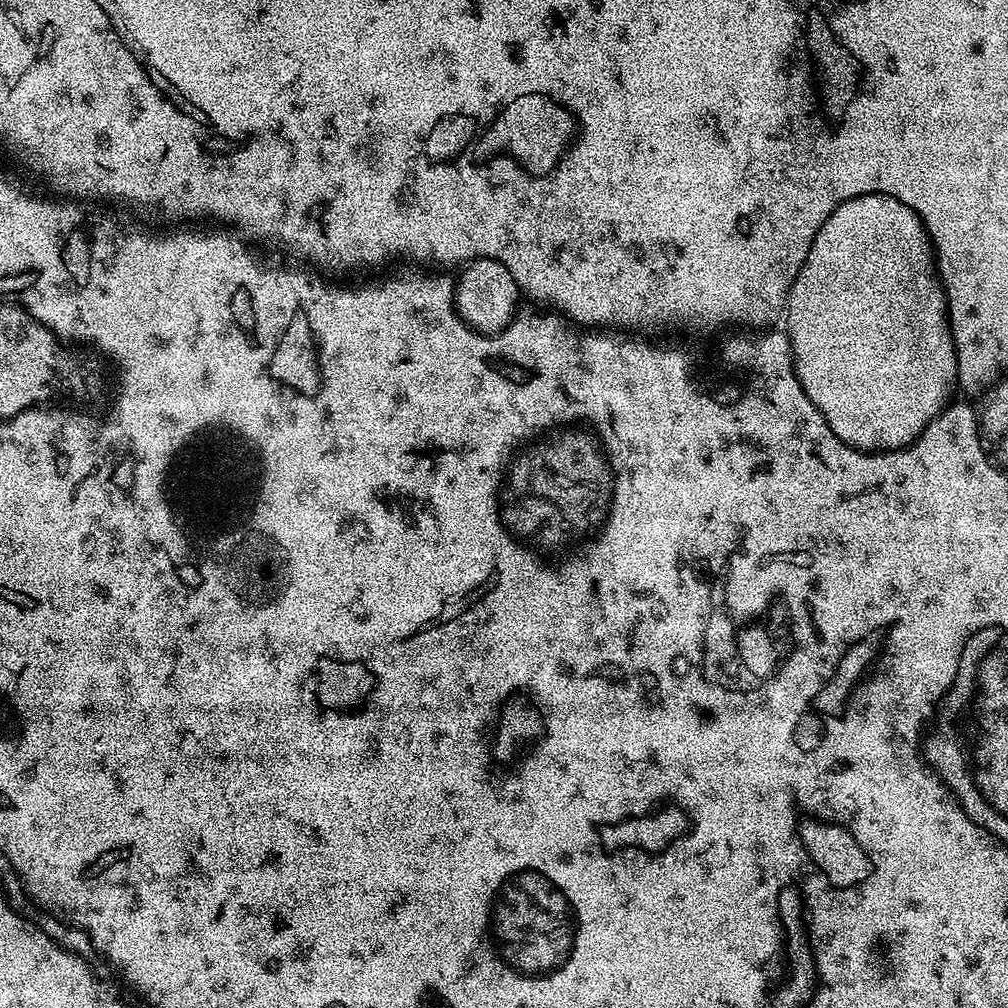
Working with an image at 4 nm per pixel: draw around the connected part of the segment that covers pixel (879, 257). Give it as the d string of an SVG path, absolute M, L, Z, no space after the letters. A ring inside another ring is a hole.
M866 194L842 202L834 210L834 214L830 214L830 218L822 222L810 246L810 254L806 254L806 262L802 262L798 278L794 278L794 286L788 295L786 331L792 347L796 377L802 390L806 390L806 398L810 398L810 402L814 402L822 418L826 418L830 430L834 430L834 434L838 434L838 438L842 438L842 442L846 442L852 448L859 448L861 452L886 452L912 444L922 434L925 426L938 415L940 409L949 403L948 395L951 394L952 387L954 389L957 387L956 347L944 346L944 334L940 328L932 326L928 314L928 290L930 290L928 284L937 275L932 239L928 236L920 216L914 210L910 210L910 206L898 202L898 198L882 194Z

